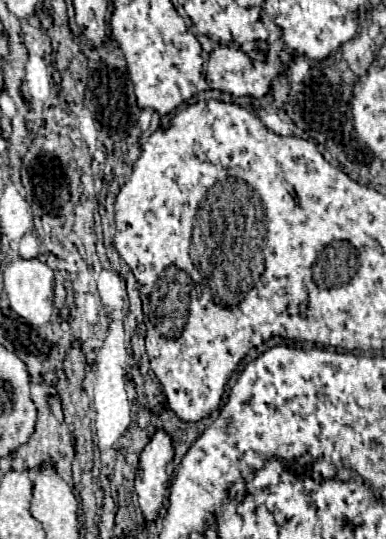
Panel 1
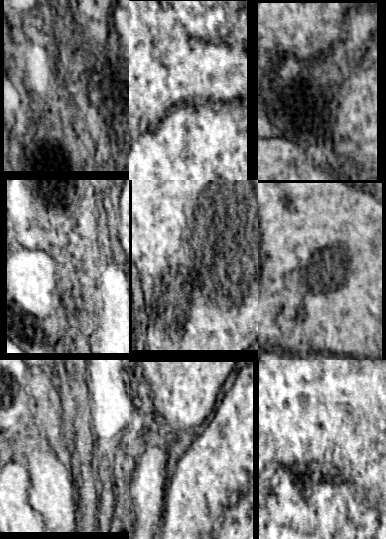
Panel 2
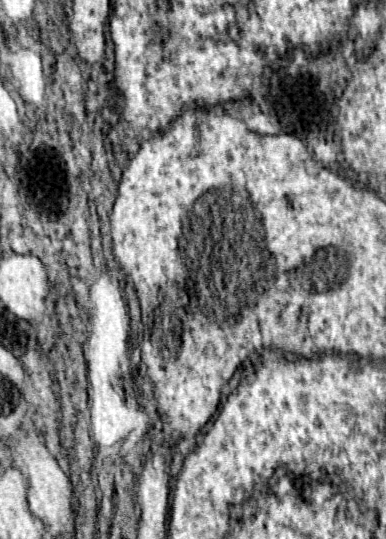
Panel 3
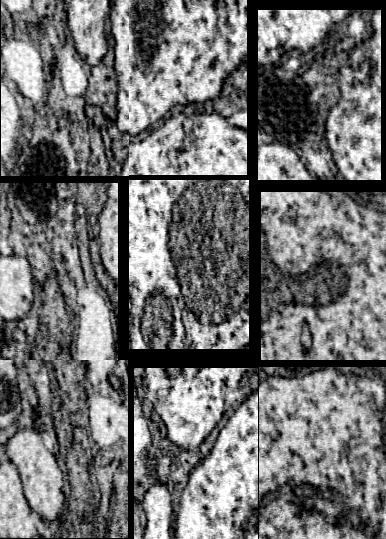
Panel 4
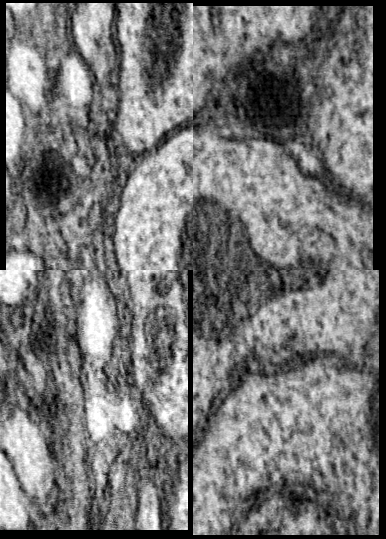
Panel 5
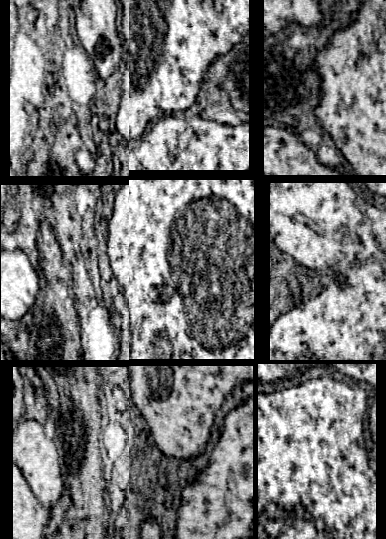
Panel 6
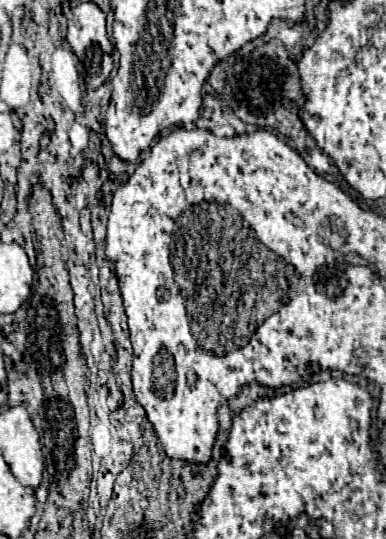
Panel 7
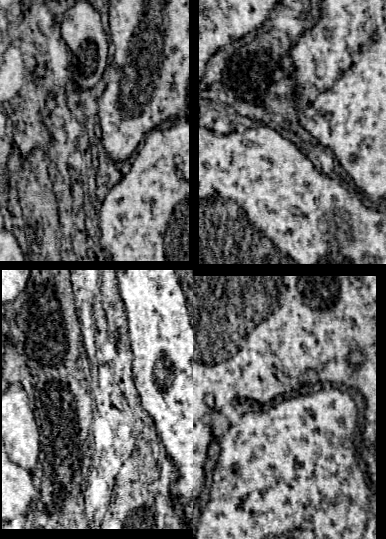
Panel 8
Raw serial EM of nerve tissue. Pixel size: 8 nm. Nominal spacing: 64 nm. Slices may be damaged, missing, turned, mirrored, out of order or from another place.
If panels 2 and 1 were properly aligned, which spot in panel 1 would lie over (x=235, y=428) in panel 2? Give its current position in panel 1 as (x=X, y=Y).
(x=240, y=426)

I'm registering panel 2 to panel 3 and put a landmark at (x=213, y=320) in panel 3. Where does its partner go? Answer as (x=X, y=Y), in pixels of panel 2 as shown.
(x=216, y=310)

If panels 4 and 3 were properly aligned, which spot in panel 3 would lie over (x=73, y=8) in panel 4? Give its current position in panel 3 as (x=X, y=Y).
(x=73, y=12)

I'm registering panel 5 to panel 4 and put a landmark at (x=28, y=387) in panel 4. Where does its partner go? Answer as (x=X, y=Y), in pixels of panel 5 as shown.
(x=24, y=378)

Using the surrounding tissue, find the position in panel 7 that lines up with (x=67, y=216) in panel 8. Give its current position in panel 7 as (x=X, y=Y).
(x=72, y=225)

